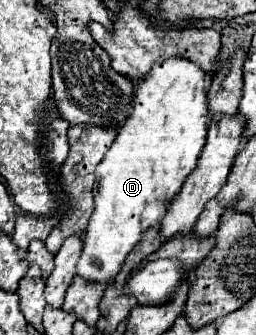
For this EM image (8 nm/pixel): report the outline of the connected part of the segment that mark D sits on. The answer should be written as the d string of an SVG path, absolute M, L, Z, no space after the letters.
M170 57L166 61L156 63L142 83L136 87L132 99L132 113L126 119L124 127L116 135L112 147L108 149L102 163L96 167L96 185L94 185L94 213L90 217L86 235L84 235L84 251L76 265L76 273L90 281L106 281L114 279L120 273L120 267L134 245L140 241L142 233L156 225L172 197L180 191L188 173L196 167L200 151L206 143L206 129L210 121L208 99L206 93L210 89L210 75L202 71L196 63L186 57Z

